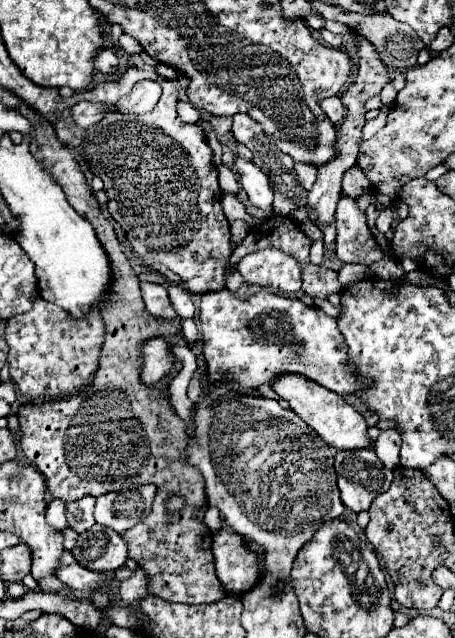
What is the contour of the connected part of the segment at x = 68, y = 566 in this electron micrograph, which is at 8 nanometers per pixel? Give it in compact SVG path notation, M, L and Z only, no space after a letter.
M69 550L63 552L61 558L61 568L57 570L57 578L65 582L73 590L95 590L105 584L105 574L103 572L93 572L89 568L83 568Z

